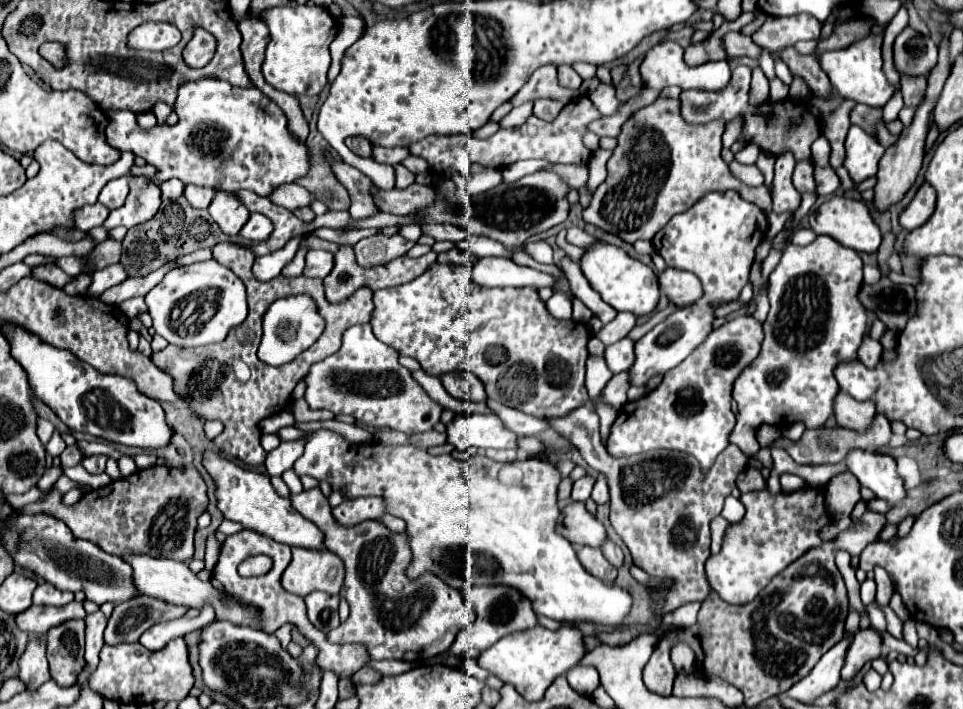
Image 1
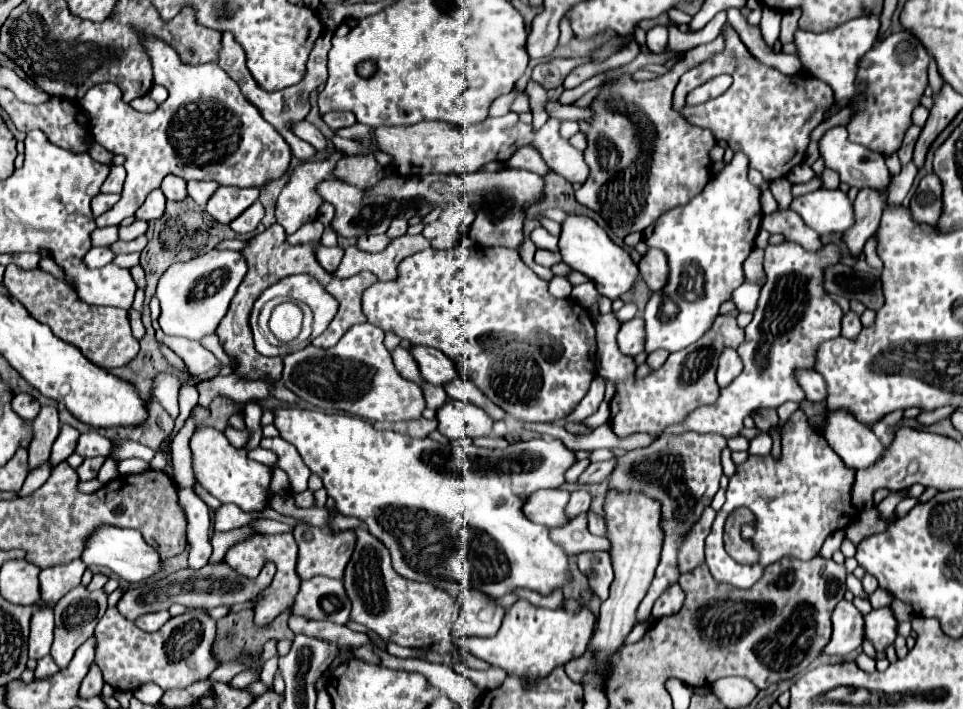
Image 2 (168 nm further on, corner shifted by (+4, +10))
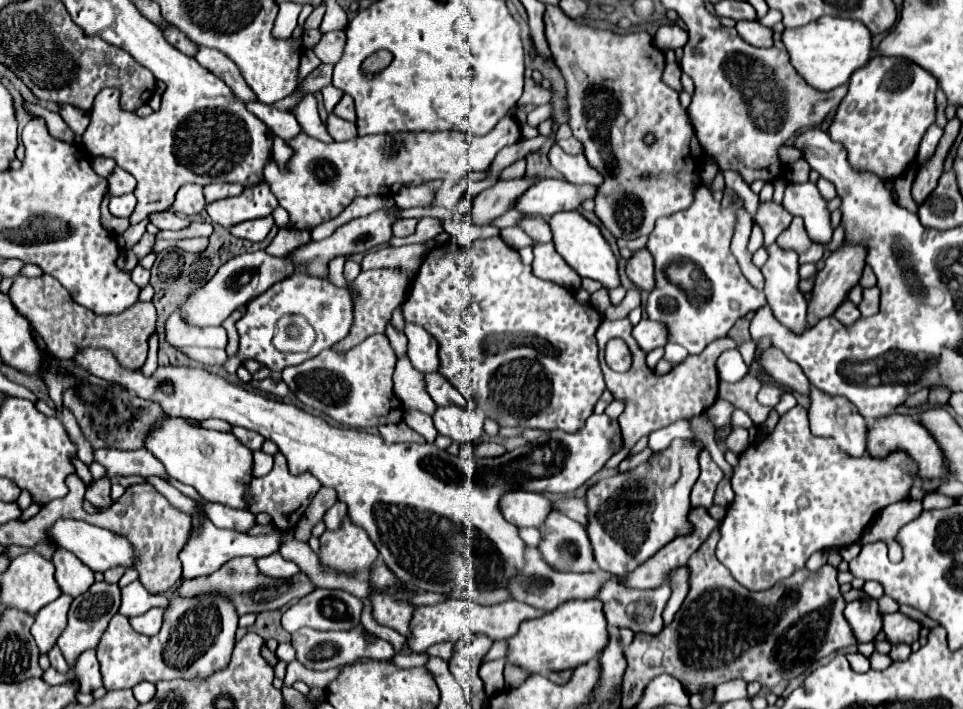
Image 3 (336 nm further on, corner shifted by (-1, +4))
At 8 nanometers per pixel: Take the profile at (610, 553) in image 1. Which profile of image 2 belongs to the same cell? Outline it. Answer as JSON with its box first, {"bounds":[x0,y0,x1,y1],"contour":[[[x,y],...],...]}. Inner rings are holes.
{"bounds":[587,510,605,536],"contour":[[[587,510],[587,528],[595,536],[605,536],[605,520],[591,510]]]}

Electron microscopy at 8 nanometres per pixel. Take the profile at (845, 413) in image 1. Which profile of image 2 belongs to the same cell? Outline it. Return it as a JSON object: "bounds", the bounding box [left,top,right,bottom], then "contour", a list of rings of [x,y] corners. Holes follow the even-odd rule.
{"bounds":[795,370,827,402],"contour":[[[795,370],[795,380],[809,402],[825,402],[827,388],[823,378],[815,370]]]}

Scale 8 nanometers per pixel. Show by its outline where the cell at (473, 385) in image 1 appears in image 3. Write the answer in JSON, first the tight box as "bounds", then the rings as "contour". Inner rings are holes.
{"bounds":[404,324,440,374],"contour":[[[406,324],[404,334],[408,338],[408,358],[412,366],[422,374],[438,372],[440,360],[438,360],[436,340],[416,324]]]}

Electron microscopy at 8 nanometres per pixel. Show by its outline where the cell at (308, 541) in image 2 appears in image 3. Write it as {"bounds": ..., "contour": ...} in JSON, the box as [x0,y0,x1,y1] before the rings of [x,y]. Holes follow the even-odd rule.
{"bounds":[320,518,378,576],"contour":[[[348,518],[344,520],[344,528],[330,532],[326,530],[320,536],[320,564],[338,572],[356,576],[368,570],[376,558],[378,550],[368,538],[368,534],[352,524]]]}

